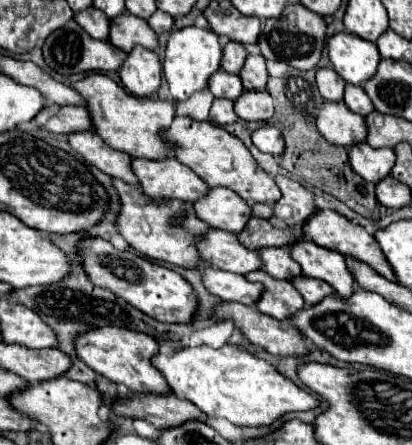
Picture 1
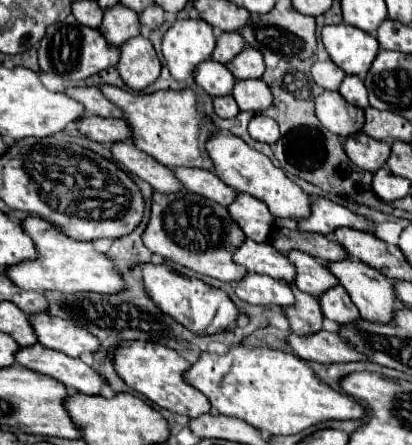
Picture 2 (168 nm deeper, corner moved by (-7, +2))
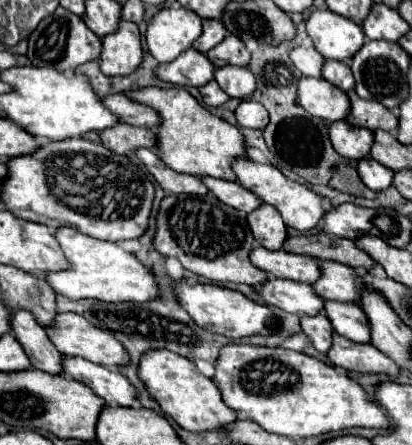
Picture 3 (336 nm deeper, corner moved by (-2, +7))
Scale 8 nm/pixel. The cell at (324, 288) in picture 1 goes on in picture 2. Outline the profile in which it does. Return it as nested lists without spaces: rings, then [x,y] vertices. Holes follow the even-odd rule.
[[[334,285],[332,289],[328,289],[328,293],[324,291],[320,297],[320,307],[322,307],[322,313],[324,317],[332,319],[332,321],[352,321],[352,317],[360,315],[356,305],[352,309],[352,301],[350,301],[350,295],[346,293],[346,289],[342,285]]]

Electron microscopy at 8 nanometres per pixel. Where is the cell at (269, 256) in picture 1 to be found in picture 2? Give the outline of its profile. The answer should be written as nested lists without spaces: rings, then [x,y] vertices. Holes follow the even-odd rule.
[[[290,251],[288,261],[296,269],[294,285],[304,293],[320,295],[320,293],[324,293],[326,289],[330,289],[332,285],[338,283],[336,277],[326,269],[324,261],[316,261],[316,257],[312,257],[308,253]]]

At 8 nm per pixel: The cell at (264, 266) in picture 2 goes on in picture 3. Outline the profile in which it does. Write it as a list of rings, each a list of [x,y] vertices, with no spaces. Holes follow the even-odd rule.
[[[263,246],[253,248],[251,252],[251,262],[269,272],[275,278],[287,278],[287,280],[297,280],[297,282],[307,282],[315,284],[321,276],[319,264],[315,258],[309,256],[299,256],[299,254],[289,254],[285,250],[273,252]]]

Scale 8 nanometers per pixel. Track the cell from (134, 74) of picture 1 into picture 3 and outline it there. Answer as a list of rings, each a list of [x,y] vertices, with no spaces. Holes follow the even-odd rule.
[[[119,20],[117,32],[107,34],[101,40],[103,48],[101,48],[101,72],[105,76],[127,76],[131,74],[141,58],[143,58],[143,50],[141,50],[141,36],[137,30],[137,24],[127,22],[127,20]]]

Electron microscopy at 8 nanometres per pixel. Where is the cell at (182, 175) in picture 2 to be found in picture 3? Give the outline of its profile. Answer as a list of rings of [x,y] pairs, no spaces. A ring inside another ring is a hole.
[[[203,178],[203,182],[207,184],[209,192],[213,192],[223,204],[229,204],[235,210],[241,210],[245,214],[251,214],[253,210],[257,210],[263,200],[259,196],[255,196],[253,192],[249,192],[247,188],[243,188],[237,182],[229,182],[229,180],[211,180],[211,178]]]

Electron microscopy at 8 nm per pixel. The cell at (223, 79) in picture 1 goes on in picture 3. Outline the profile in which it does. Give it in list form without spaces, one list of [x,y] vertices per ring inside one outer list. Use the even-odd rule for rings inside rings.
[[[187,48],[173,62],[159,64],[155,68],[155,76],[163,82],[175,86],[203,86],[213,78],[215,66],[207,60],[207,56],[195,48]]]

